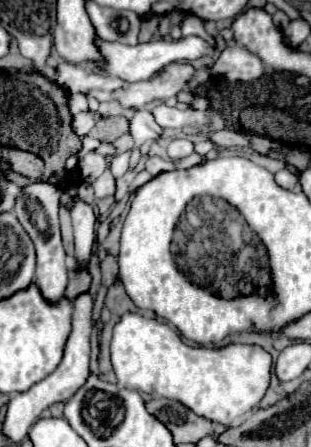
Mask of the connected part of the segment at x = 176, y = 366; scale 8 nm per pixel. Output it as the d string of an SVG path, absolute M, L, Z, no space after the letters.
M127 312L113 330L111 364L119 386L177 400L197 416L231 426L265 396L273 358L261 346L227 344L223 348L187 346L167 324Z

